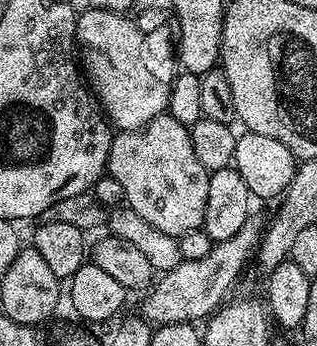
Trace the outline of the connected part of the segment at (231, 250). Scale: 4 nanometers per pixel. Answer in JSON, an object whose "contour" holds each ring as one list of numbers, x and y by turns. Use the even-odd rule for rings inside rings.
{"contour":[[250,219,242,226,242,231,238,231,238,235,225,241,215,242,212,250,207,255,202,255,202,259,189,261,181,259,173,269,167,270,161,276,164,277,161,281,159,278,143,294,143,297,145,296,144,310,142,310,144,320,159,327,174,323,200,323,211,317,233,292,232,284,239,279,244,263,249,258,250,260,253,258,261,236,262,225,259,225,256,219]]}

